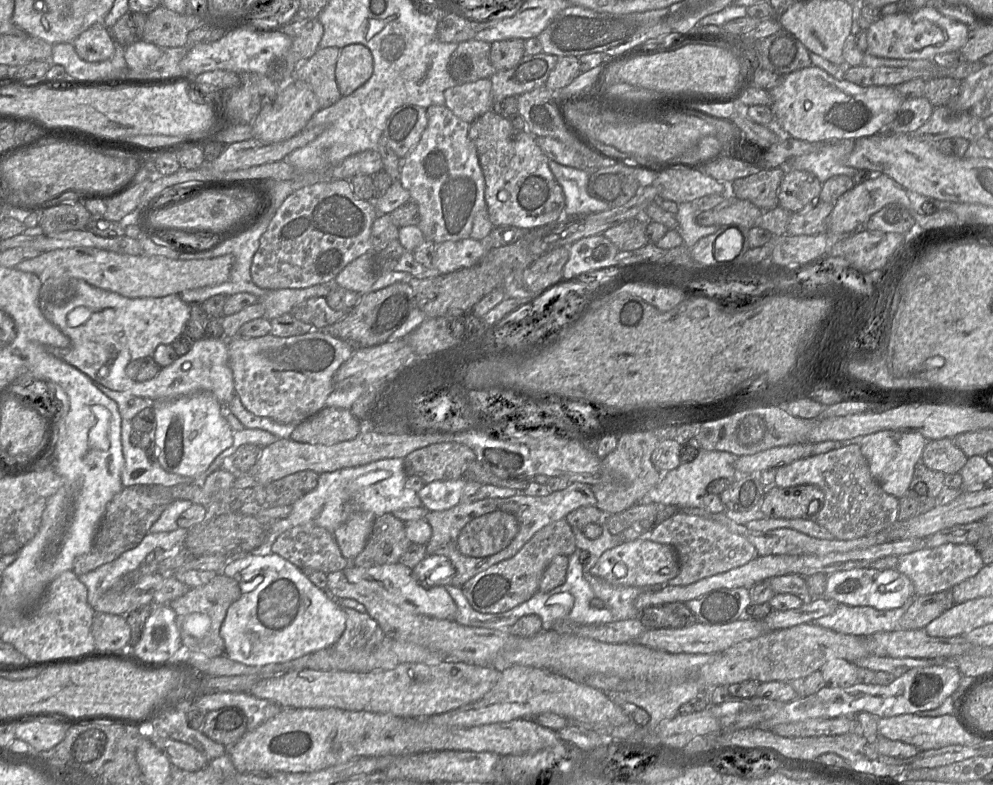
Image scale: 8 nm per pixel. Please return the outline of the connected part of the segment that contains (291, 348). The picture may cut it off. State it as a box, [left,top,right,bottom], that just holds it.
[227,329,355,423]

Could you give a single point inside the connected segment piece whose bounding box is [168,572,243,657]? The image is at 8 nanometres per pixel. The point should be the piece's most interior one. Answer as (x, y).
(200, 612)

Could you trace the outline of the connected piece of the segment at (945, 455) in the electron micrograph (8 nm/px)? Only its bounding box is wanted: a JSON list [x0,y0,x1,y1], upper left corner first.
[920,438,967,474]

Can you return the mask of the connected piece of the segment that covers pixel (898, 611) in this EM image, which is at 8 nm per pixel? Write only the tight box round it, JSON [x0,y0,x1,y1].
[812,600,912,637]

